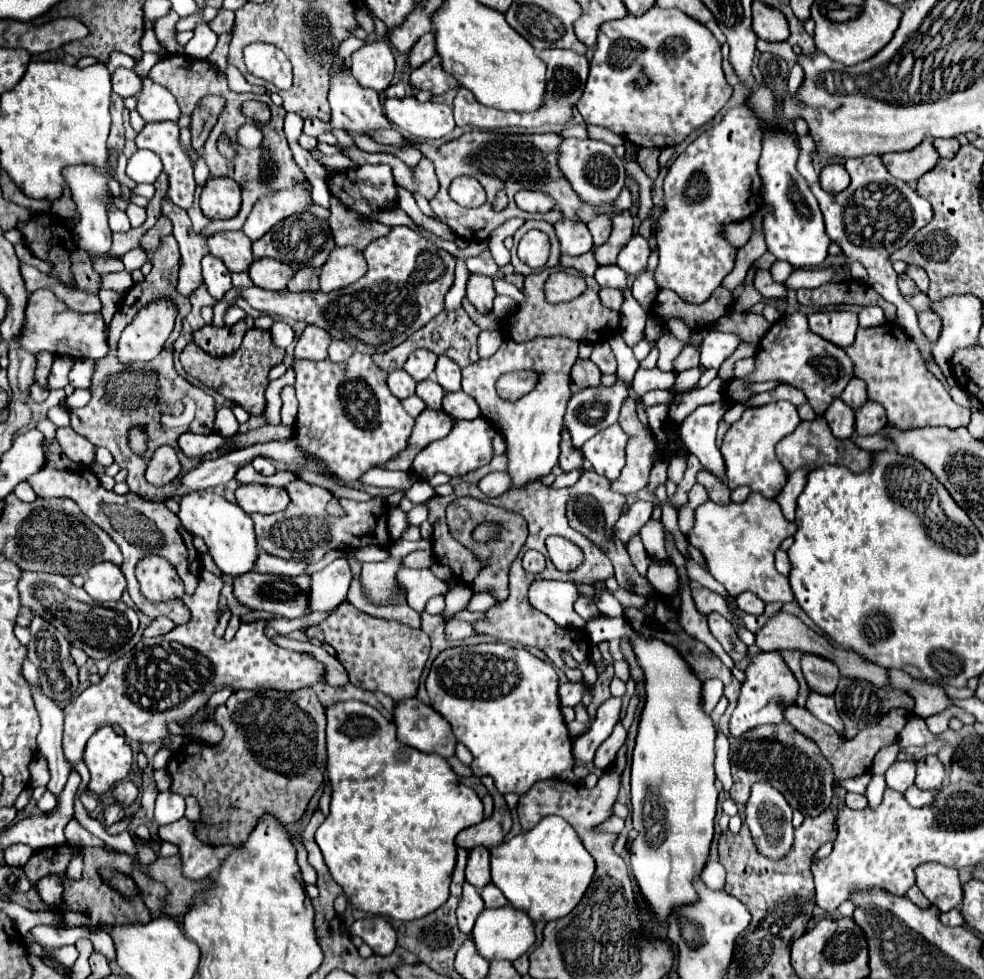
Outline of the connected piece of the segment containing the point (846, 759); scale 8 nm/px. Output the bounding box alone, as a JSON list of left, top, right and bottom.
[785,706,907,784]

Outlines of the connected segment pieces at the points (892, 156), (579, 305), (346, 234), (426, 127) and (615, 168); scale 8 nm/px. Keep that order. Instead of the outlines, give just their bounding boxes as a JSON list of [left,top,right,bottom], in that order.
[[881,138,939,182],[501,268,621,344],[329,194,389,250],[385,96,455,138],[559,138,625,204]]

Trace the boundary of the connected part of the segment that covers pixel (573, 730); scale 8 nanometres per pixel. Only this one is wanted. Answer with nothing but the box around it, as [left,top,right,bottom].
[567,703,590,737]

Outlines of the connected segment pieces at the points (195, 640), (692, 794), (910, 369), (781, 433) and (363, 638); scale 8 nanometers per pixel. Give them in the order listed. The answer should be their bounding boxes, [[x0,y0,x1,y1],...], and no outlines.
[[63,556,321,766],[585,618,717,918],[845,322,967,430],[721,402,799,498],[301,602,431,702]]

